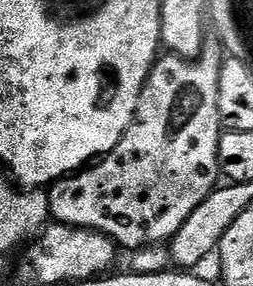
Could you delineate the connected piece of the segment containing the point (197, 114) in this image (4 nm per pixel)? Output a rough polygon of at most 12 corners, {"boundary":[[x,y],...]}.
{"boundary":[[224,51],[163,53],[132,124],[48,187],[51,219],[130,252],[220,182]]}

